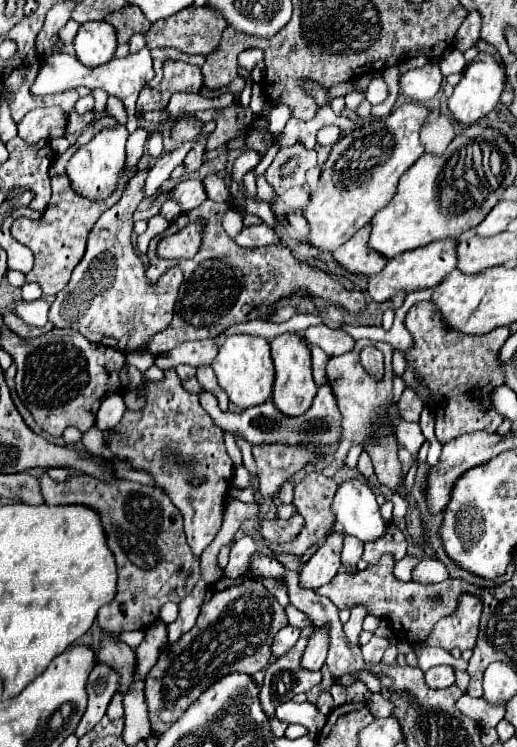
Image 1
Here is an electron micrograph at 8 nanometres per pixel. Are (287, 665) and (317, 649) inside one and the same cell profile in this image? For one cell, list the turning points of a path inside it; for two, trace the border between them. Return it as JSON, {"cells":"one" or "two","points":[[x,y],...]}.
{"cells":"two","points":[[307,638],[307,646],[304,652],[304,657],[302,658],[302,666],[304,668],[307,668],[308,670],[320,671]]}

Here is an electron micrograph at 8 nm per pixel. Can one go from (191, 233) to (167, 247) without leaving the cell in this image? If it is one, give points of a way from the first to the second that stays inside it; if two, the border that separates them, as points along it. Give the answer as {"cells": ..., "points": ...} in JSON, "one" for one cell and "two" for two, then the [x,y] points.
{"cells":"one","points":[[189,245]]}

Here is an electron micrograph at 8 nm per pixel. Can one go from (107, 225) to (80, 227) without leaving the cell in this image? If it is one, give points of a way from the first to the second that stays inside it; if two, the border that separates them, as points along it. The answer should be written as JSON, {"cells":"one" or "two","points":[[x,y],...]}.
{"cells":"two","points":[[75,267],[83,258],[83,253],[86,251],[87,241],[94,224],[96,224],[106,210],[109,210],[114,204],[118,203],[125,190]]}

